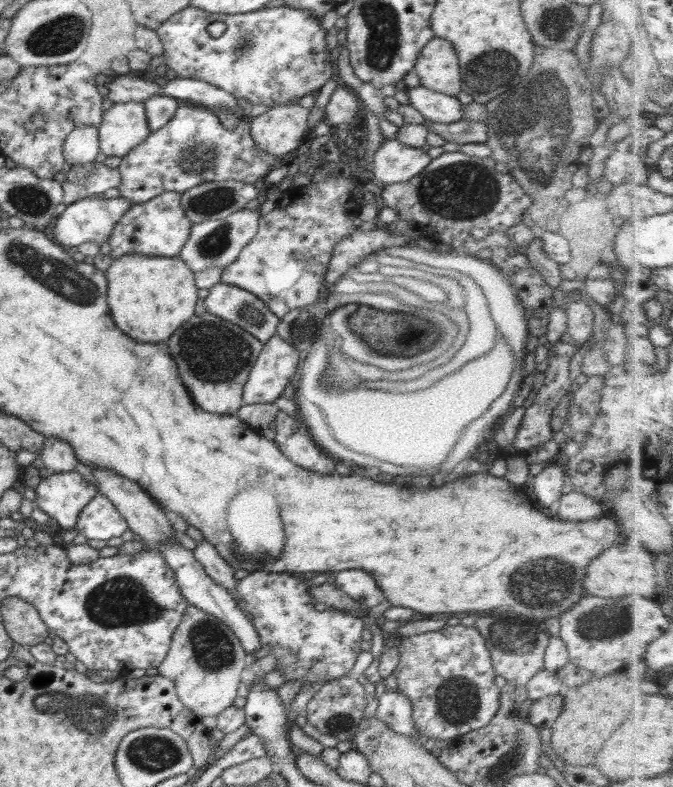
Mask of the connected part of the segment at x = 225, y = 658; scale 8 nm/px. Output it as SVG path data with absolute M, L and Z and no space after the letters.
M188 603L172 635L164 660L157 666L160 675L174 682L182 704L196 717L218 717L233 706L240 674L249 665L248 654L232 629L219 618Z

